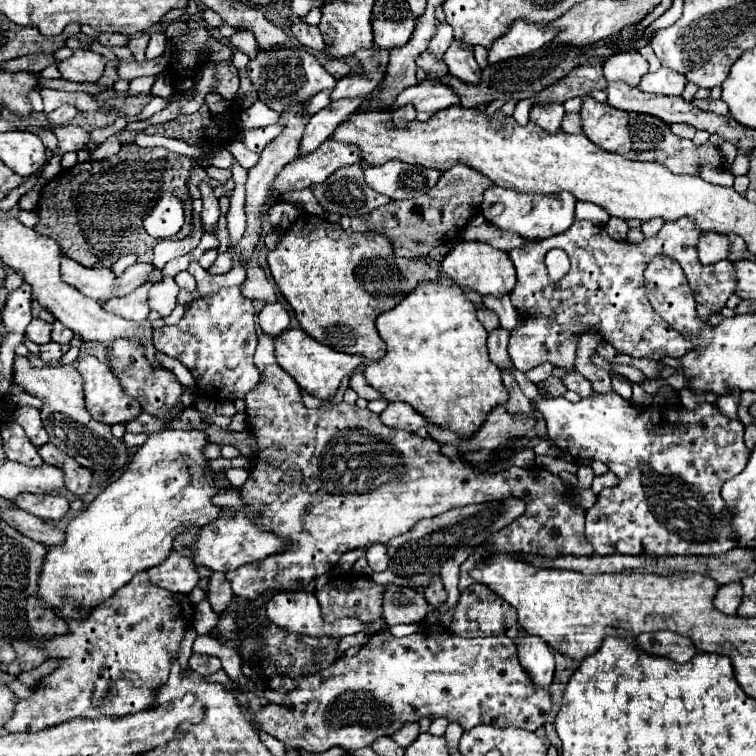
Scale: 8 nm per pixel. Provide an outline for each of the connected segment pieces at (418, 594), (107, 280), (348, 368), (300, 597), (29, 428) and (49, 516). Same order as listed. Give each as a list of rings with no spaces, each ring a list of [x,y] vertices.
[[[386,585],[382,609],[384,609],[384,619],[392,627],[398,623],[420,623],[424,621],[426,613],[432,607],[424,599],[422,591],[416,591],[412,587]]]
[[[62,257],[62,277],[92,299],[110,299],[118,289],[118,275],[112,269],[88,269],[68,257]]]
[[[286,329],[280,337],[276,337],[276,359],[284,371],[288,371],[294,381],[310,395],[318,399],[330,399],[336,395],[340,383],[344,377],[352,375],[360,363],[364,361],[358,355],[338,353],[318,341],[314,341],[310,335],[306,335],[302,329]]]
[[[280,591],[280,593],[274,593],[268,603],[266,603],[266,615],[272,623],[276,623],[278,627],[286,629],[286,631],[292,631],[292,633],[302,633],[302,635],[310,635],[310,637],[330,637],[330,639],[342,639],[346,635],[352,635],[352,633],[358,633],[362,631],[362,621],[358,619],[336,619],[334,623],[326,623],[322,619],[322,613],[320,613],[320,605],[314,597],[314,593],[310,591]]]
[[[18,407],[16,409],[16,421],[22,425],[22,429],[26,431],[32,445],[40,447],[40,445],[44,445],[48,441],[48,435],[46,435],[46,431],[42,427],[38,409],[34,409],[34,407]]]
[[[22,493],[14,501],[20,509],[44,519],[44,521],[60,521],[70,511],[70,501],[62,495],[32,495]]]

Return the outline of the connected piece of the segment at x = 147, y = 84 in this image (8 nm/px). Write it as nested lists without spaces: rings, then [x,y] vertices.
[[[138,77],[138,79],[132,79],[130,81],[130,89],[128,89],[128,95],[136,97],[136,95],[148,95],[152,85],[154,85],[154,77]]]

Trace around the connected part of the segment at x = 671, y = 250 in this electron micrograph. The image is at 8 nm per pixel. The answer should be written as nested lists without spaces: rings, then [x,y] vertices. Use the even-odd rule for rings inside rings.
[[[576,219],[564,233],[548,239],[526,241],[524,245],[510,249],[508,255],[518,275],[518,283],[510,293],[510,299],[522,315],[522,325],[512,333],[508,347],[514,367],[518,371],[530,371],[536,365],[550,361],[558,367],[574,369],[578,337],[588,329],[598,331],[608,343],[614,345],[616,351],[632,357],[662,359],[684,355],[690,349],[690,343],[686,343],[684,337],[666,325],[664,319],[652,309],[644,293],[644,271],[650,259],[658,255],[678,261],[694,293],[698,315],[708,321],[708,315],[712,311],[720,311],[728,297],[736,291],[736,275],[734,263],[728,263],[728,259],[718,263],[716,277],[712,277],[712,265],[700,265],[696,253],[700,233],[702,231],[694,227],[692,219],[678,219],[664,223],[656,237],[645,238],[641,243],[628,243],[612,239],[602,225]],[[554,247],[566,251],[572,263],[570,271],[556,284],[548,279],[544,265],[546,253]]]

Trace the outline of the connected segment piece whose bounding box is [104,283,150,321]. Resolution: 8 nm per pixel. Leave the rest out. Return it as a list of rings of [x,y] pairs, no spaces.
[[[144,283],[140,285],[138,289],[134,289],[130,295],[126,297],[116,297],[116,299],[110,299],[104,303],[104,309],[110,311],[110,313],[116,313],[124,319],[132,319],[132,321],[144,321],[150,313],[148,309],[148,289],[150,285]]]

